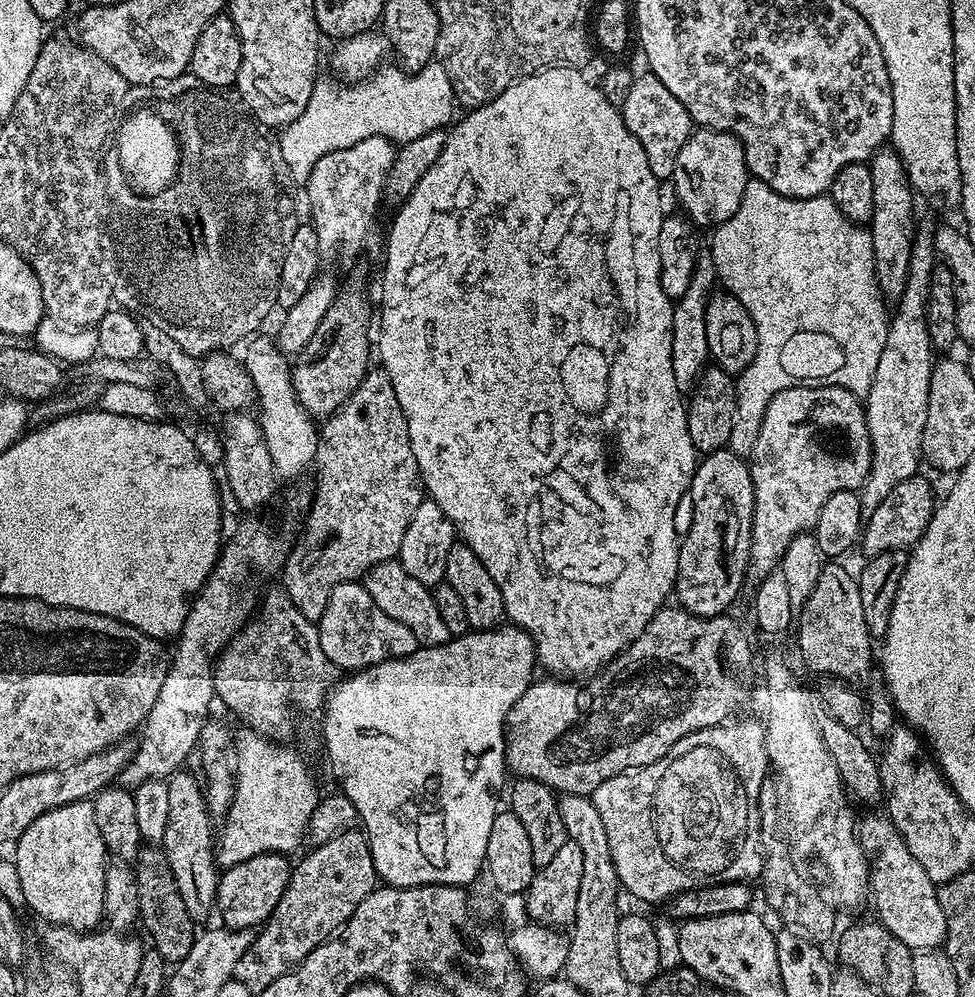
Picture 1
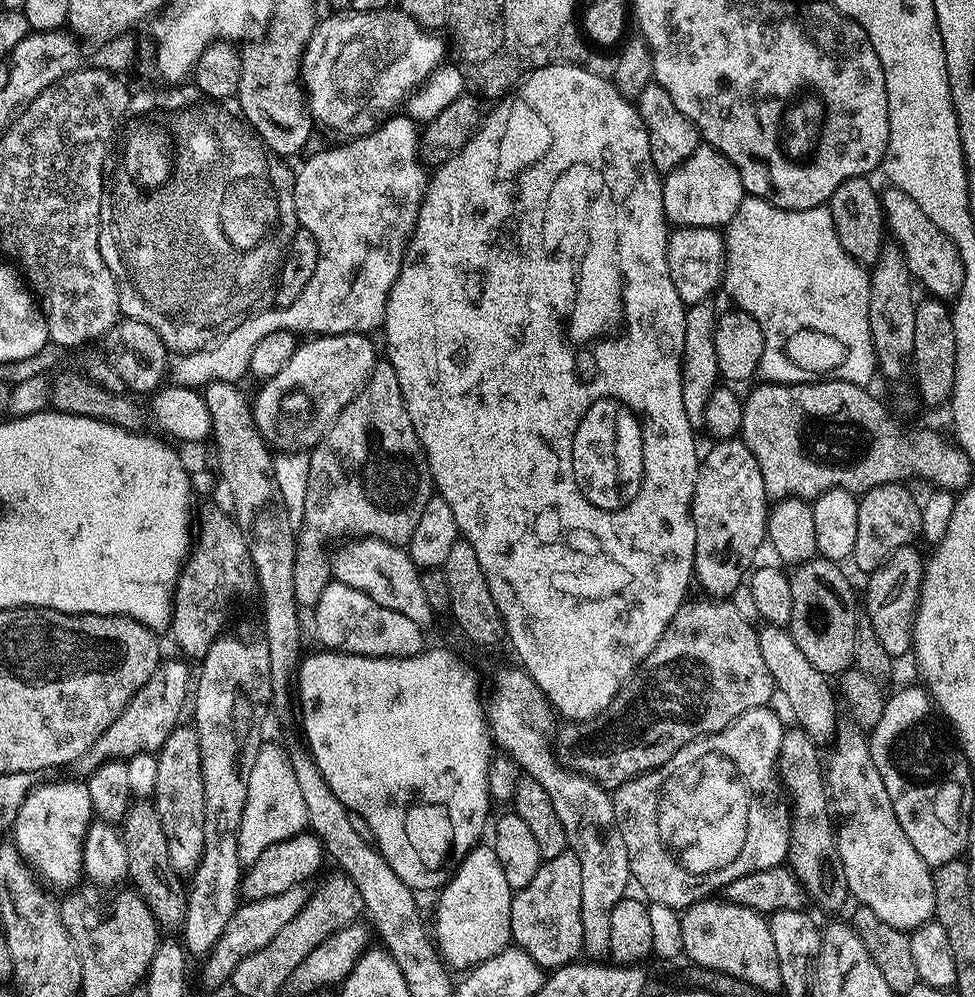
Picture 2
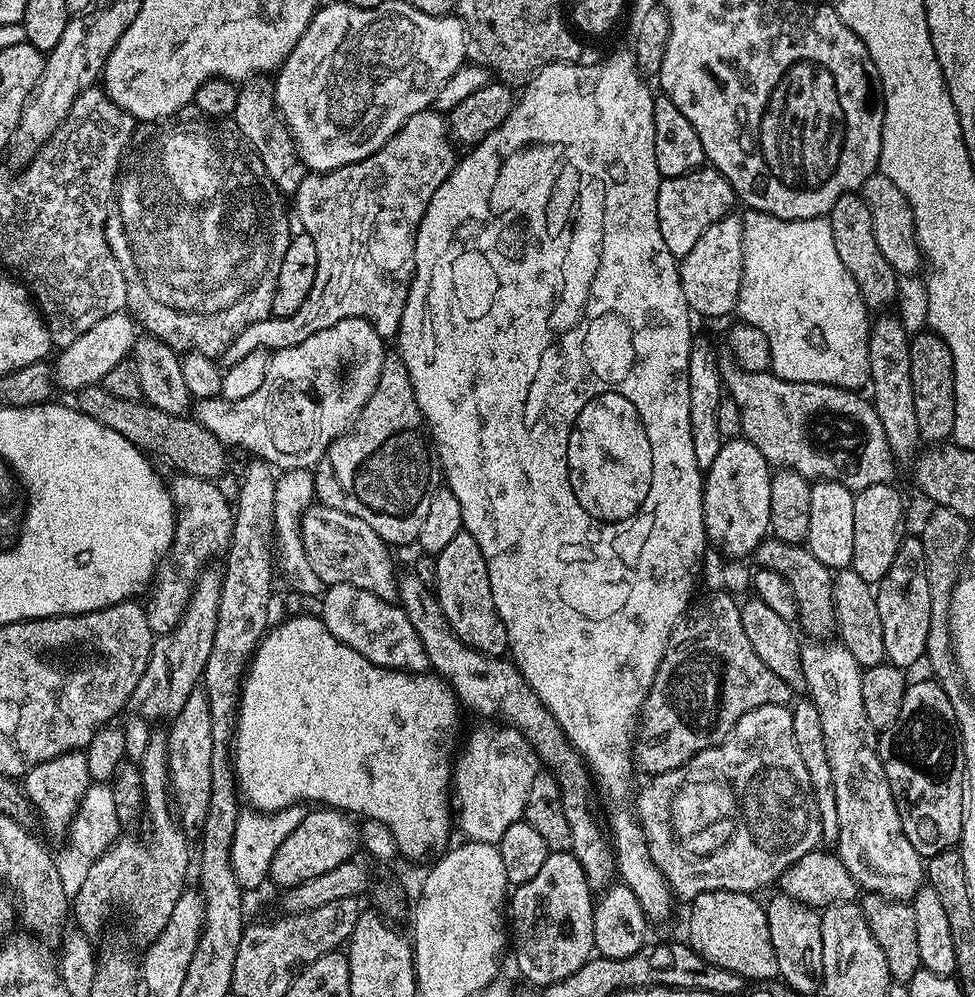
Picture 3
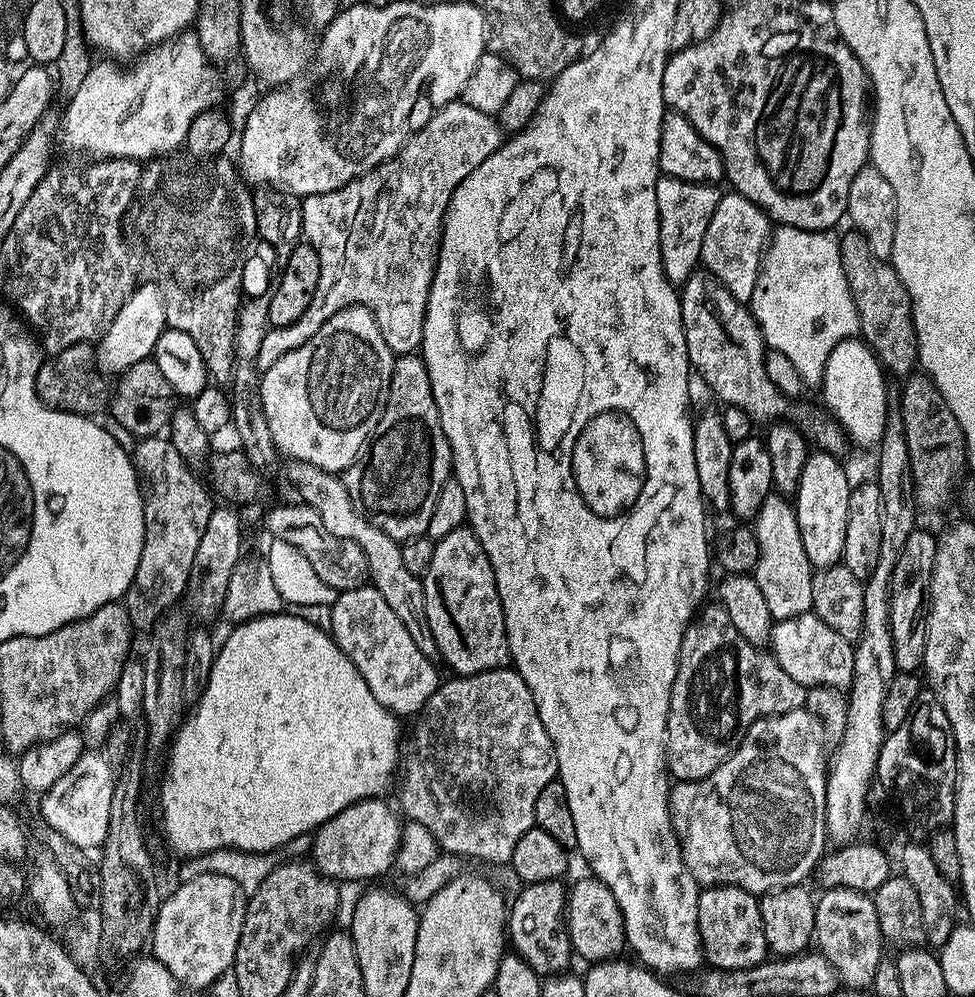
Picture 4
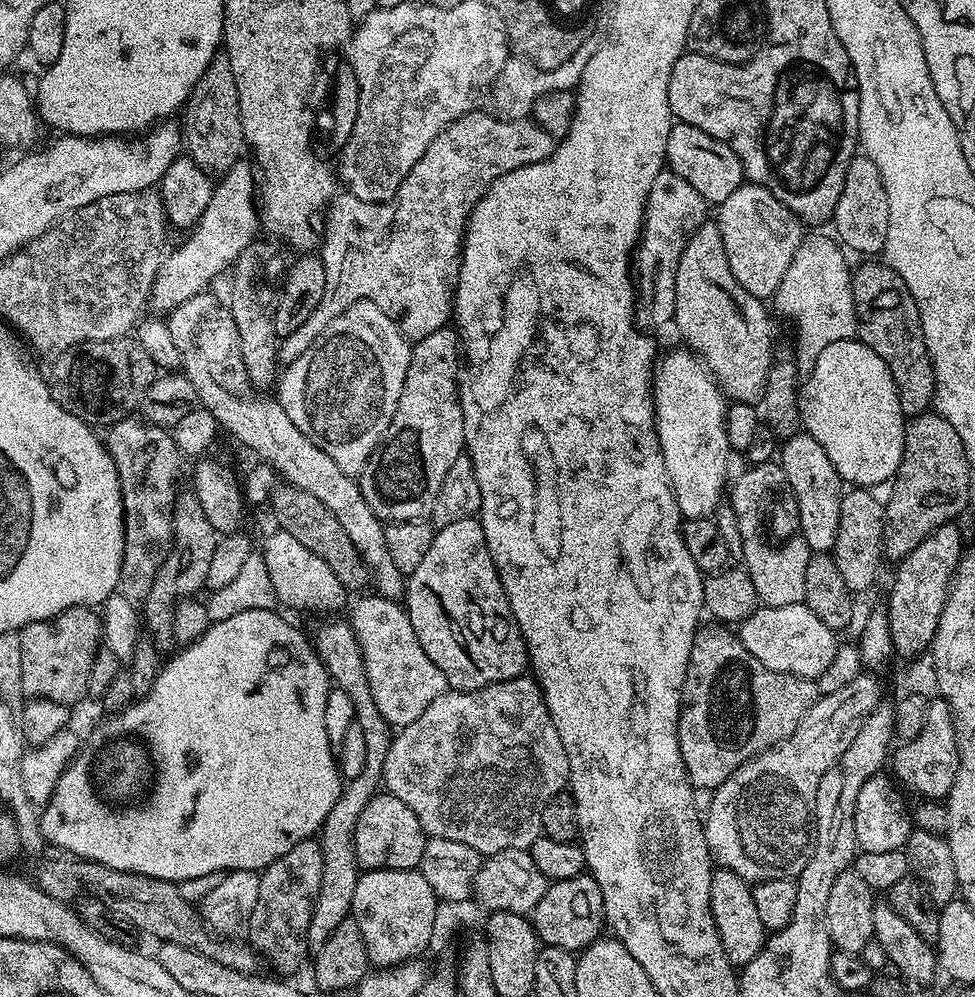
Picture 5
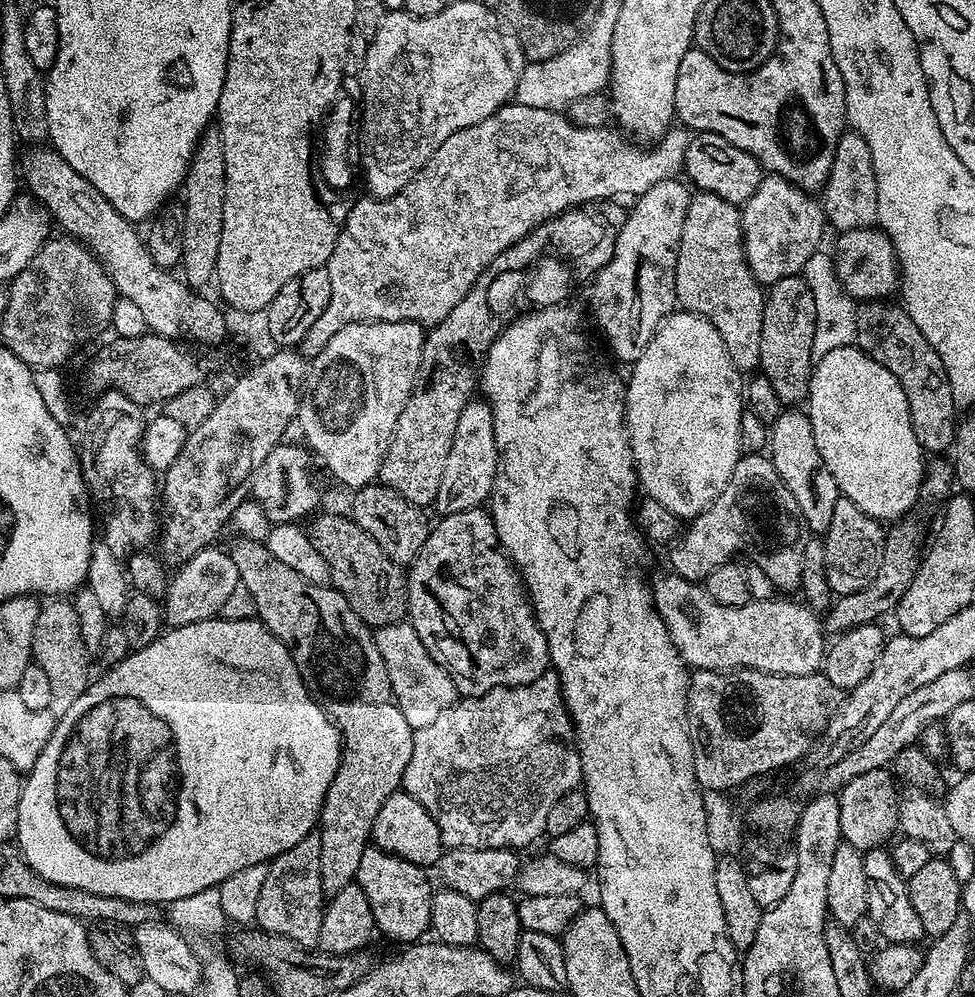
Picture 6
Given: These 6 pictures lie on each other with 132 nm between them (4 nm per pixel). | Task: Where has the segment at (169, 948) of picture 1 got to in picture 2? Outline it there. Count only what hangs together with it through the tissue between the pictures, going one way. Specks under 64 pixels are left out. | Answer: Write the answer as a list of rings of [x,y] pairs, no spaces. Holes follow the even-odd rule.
[[[140,798],[129,804],[128,813],[122,821],[122,835],[126,846],[126,858],[128,859],[127,879],[132,880],[131,887],[144,897],[144,901],[150,906],[150,912],[154,914],[157,924],[161,929],[179,929],[186,918],[186,906],[188,905],[188,888],[182,881],[181,873],[174,870],[170,863],[170,854],[166,850],[166,834],[162,830],[162,818],[158,818],[158,810],[155,803],[148,798]]]

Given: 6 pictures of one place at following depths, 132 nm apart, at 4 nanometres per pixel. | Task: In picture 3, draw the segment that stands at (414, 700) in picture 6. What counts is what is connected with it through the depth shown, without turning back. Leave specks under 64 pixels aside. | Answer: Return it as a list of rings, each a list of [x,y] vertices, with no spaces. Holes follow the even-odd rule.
[[[333,584],[323,593],[324,624],[342,644],[358,650],[362,658],[374,662],[380,668],[393,668],[396,672],[424,674],[430,665],[426,658],[426,650],[422,646],[422,638],[410,626],[410,618],[400,608],[399,603],[383,600],[370,590],[362,590],[349,584]]]

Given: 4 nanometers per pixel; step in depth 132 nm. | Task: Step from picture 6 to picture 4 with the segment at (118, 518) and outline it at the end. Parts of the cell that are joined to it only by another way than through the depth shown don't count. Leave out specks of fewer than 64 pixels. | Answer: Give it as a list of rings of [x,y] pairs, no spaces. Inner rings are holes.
[[[158,435],[141,439],[137,444],[140,445],[137,446],[136,452],[134,448],[131,457],[133,464],[136,465],[136,474],[140,478],[140,486],[144,493],[144,545],[138,570],[132,579],[131,588],[126,593],[126,604],[133,629],[137,633],[148,634],[151,633],[156,621],[175,605],[172,603],[183,597],[184,588],[190,578],[190,570],[194,566],[194,553],[198,551],[198,541],[202,539],[202,530],[206,530],[206,522],[210,522],[214,500],[205,481],[203,479],[200,481],[192,473],[195,471],[184,461],[182,454],[174,450],[171,440]]]

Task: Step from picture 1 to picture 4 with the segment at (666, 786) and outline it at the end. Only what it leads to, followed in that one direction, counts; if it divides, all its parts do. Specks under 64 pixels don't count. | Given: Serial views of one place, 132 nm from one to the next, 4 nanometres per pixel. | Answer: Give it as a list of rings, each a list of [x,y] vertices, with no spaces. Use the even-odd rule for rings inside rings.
[[[795,708],[781,716],[761,716],[753,722],[750,730],[742,738],[742,742],[706,778],[701,780],[681,780],[671,785],[668,793],[668,805],[672,811],[672,825],[676,831],[676,837],[680,839],[680,849],[690,870],[690,874],[695,878],[697,884],[701,886],[719,886],[722,884],[732,884],[735,888],[741,888],[753,894],[763,894],[773,892],[779,888],[789,888],[795,884],[804,884],[807,876],[817,871],[821,856],[825,855],[826,829],[824,826],[824,811],[826,810],[826,782],[828,773],[826,771],[826,752],[824,756],[824,744],[826,737],[824,727],[820,725],[820,720],[807,708]]]

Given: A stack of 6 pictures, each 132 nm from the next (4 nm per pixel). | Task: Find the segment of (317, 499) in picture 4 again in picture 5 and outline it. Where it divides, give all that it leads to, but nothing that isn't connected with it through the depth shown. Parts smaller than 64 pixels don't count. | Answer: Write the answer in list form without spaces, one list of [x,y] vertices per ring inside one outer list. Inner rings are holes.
[[[201,294],[193,300],[182,302],[182,306],[166,316],[170,338],[174,338],[174,346],[178,346],[182,375],[194,386],[197,401],[207,412],[214,414],[217,425],[223,431],[225,428],[238,443],[245,444],[257,456],[257,461],[269,464],[281,481],[294,485],[298,490],[306,490],[306,494],[314,494],[314,498],[318,498],[318,502],[322,502],[322,506],[326,506],[326,510],[330,510],[330,514],[338,518],[342,530],[346,530],[350,542],[368,567],[371,583],[376,583],[375,591],[379,595],[389,598],[403,597],[406,592],[405,573],[400,572],[398,566],[394,566],[394,558],[390,558],[390,550],[386,550],[385,525],[372,513],[370,506],[366,506],[366,498],[362,498],[359,483],[353,477],[342,474],[342,470],[338,470],[338,462],[334,462],[330,454],[314,446],[310,437],[302,434],[302,430],[298,430],[298,426],[290,422],[290,414],[282,410],[279,399],[272,397],[271,400],[268,394],[253,388],[246,374],[246,366],[242,366],[242,350],[231,307],[224,305],[223,308],[214,297],[208,295]]]

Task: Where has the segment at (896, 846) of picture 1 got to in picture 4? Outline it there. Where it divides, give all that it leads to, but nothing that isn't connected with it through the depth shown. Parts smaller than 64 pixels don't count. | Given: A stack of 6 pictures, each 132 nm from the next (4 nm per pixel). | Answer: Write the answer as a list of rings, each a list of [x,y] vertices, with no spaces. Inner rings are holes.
[[[816,615],[778,620],[772,626],[770,651],[777,662],[805,689],[816,684],[847,690],[854,678],[854,644],[842,638],[839,632],[826,626]]]

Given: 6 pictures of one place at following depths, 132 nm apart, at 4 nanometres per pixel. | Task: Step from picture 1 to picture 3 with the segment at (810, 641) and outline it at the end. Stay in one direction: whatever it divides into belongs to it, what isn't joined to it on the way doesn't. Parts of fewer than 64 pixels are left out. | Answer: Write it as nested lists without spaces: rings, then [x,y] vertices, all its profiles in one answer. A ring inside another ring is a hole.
[[[765,538],[757,546],[754,559],[755,567],[760,570],[777,572],[794,590],[794,598],[798,602],[798,628],[808,638],[828,638],[837,631],[832,584],[833,569],[822,566],[814,554],[804,544],[787,544],[775,538]]]

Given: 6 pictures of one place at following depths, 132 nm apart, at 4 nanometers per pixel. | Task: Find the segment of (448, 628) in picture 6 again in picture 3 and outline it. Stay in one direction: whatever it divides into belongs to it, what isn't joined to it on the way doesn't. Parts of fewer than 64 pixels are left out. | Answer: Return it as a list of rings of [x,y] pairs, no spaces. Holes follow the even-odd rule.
[[[461,530],[446,546],[446,550],[435,553],[436,601],[442,606],[442,614],[448,620],[452,633],[475,652],[487,656],[503,657],[508,652],[508,635],[502,618],[494,606],[494,594],[490,594],[490,574],[486,570],[486,558],[478,550],[471,534]]]

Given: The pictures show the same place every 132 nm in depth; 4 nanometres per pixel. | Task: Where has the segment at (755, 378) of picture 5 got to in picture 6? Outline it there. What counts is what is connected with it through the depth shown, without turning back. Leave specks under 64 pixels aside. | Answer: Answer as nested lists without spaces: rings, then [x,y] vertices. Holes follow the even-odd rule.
[[[697,191],[686,210],[686,222],[682,222],[682,242],[678,246],[678,266],[674,274],[676,303],[685,312],[693,312],[706,318],[722,334],[726,354],[742,374],[755,373],[760,366],[762,350],[762,318],[764,317],[765,289],[754,278],[744,253],[744,235],[740,221],[740,208],[718,198],[718,194]]]

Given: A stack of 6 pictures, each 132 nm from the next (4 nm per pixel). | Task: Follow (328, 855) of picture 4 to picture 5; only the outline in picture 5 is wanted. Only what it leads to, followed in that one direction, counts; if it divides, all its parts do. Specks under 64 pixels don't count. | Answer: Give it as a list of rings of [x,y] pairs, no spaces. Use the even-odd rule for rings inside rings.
[[[387,790],[377,791],[376,795],[362,810],[362,818],[358,818],[358,826],[354,830],[354,850],[356,862],[361,869],[373,868],[411,868],[419,869],[423,858],[426,833],[422,822],[418,822],[418,814],[394,798]]]

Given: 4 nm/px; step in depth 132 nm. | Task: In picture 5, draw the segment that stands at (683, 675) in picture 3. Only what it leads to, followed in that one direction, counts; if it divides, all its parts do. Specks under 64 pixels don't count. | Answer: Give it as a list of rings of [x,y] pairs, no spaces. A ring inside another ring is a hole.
[[[724,626],[712,627],[716,628],[701,627],[697,631],[686,666],[684,684],[680,688],[678,746],[688,781],[696,790],[716,789],[719,784],[726,782],[726,778],[730,778],[730,774],[734,774],[734,770],[738,770],[738,766],[792,736],[796,727],[808,717],[814,702],[822,695],[815,679],[775,672],[762,666],[762,662],[758,662],[758,658],[746,650],[735,631]]]

